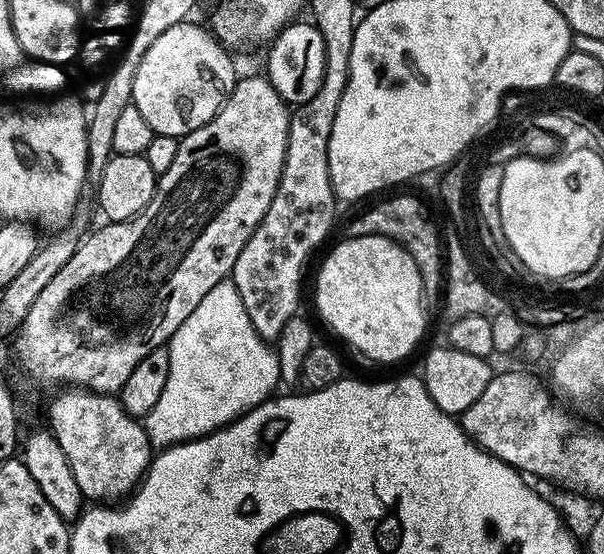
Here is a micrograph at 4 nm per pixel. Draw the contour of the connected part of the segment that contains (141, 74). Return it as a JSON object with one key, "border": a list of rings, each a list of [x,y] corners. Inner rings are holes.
{"border":[[[187,19],[181,21],[176,27],[168,27],[168,31],[164,31],[164,35],[160,35],[160,39],[156,39],[156,43],[152,43],[152,47],[148,49],[144,55],[144,59],[140,61],[140,67],[136,71],[136,83],[132,83],[132,95],[134,96],[133,104],[140,111],[140,115],[144,115],[144,119],[148,119],[148,127],[154,129],[157,135],[168,135],[169,137],[177,137],[179,139],[187,137],[192,131],[196,131],[200,127],[204,127],[204,123],[208,123],[222,109],[222,104],[230,97],[236,84],[236,76],[234,77],[234,61],[229,57],[227,46],[223,45],[209,28],[201,29],[198,25],[193,25],[193,20]]]}

